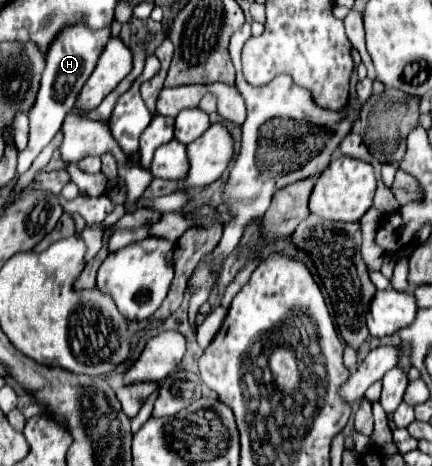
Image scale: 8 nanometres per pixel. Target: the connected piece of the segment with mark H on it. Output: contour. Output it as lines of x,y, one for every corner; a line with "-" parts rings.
70,25
66,33
58,33
54,39
54,45
50,45
46,53
46,69
42,75
40,91
36,97
36,105
30,109
30,139
28,147
20,151
18,155
18,173
26,173
32,165
32,161
38,157
38,153
54,139
58,129
62,127
64,117
74,105
76,95
80,93
82,85
94,71
94,65
106,47
106,41
112,37
112,27
110,29
86,29
86,25

